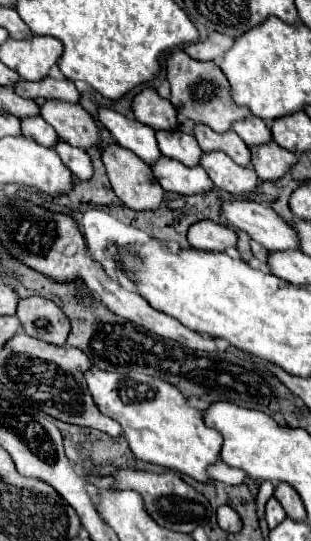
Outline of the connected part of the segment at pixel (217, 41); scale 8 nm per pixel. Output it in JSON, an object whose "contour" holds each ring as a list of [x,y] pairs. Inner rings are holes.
{"contour":[[[213,32],[213,34],[209,34],[209,38],[205,42],[189,44],[183,50],[195,60],[219,60],[221,54],[225,54],[225,50],[229,50],[229,46],[233,46],[233,42],[235,42],[233,38]]]}

